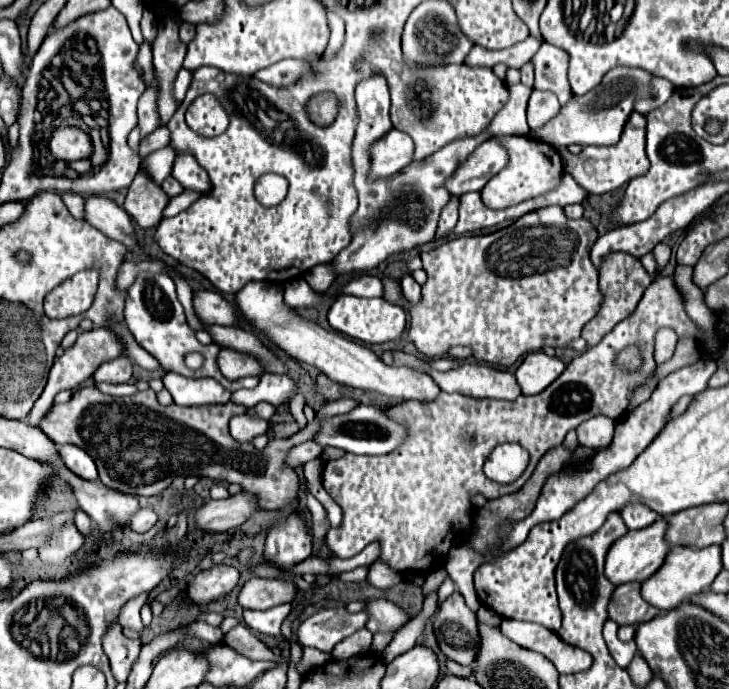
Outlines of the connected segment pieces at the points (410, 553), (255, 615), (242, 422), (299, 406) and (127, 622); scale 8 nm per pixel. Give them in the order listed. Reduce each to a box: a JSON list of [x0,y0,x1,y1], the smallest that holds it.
[[322,276,700,572],[244,604,292,636],[230,414,270,442],[289,393,308,429],[118,594,148,632]]

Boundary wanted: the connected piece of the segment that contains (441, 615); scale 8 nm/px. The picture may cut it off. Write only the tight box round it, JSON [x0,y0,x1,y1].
[434,592,478,664]

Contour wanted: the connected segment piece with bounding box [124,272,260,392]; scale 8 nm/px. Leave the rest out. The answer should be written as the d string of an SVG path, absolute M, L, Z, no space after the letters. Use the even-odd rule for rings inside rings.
M140 272L134 280L134 284L126 290L126 300L124 300L124 322L128 326L128 330L132 332L132 336L136 338L136 342L150 352L160 366L166 372L176 372L188 378L204 378L210 376L214 380L218 380L224 388L228 388L230 392L236 392L240 388L254 388L260 380L258 376L246 376L246 378L238 378L238 380L226 380L222 376L222 372L218 370L216 364L216 354L218 354L218 344L210 344L210 346L202 346L196 336L194 330L188 326L186 322L186 314L182 304L176 298L176 286L172 282L170 276L166 274L152 274L152 272ZM190 352L200 352L204 356L204 364L198 370L190 370L184 362L186 354Z

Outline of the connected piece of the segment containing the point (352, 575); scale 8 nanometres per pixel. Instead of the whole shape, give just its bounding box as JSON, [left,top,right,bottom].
[338,566,368,582]

